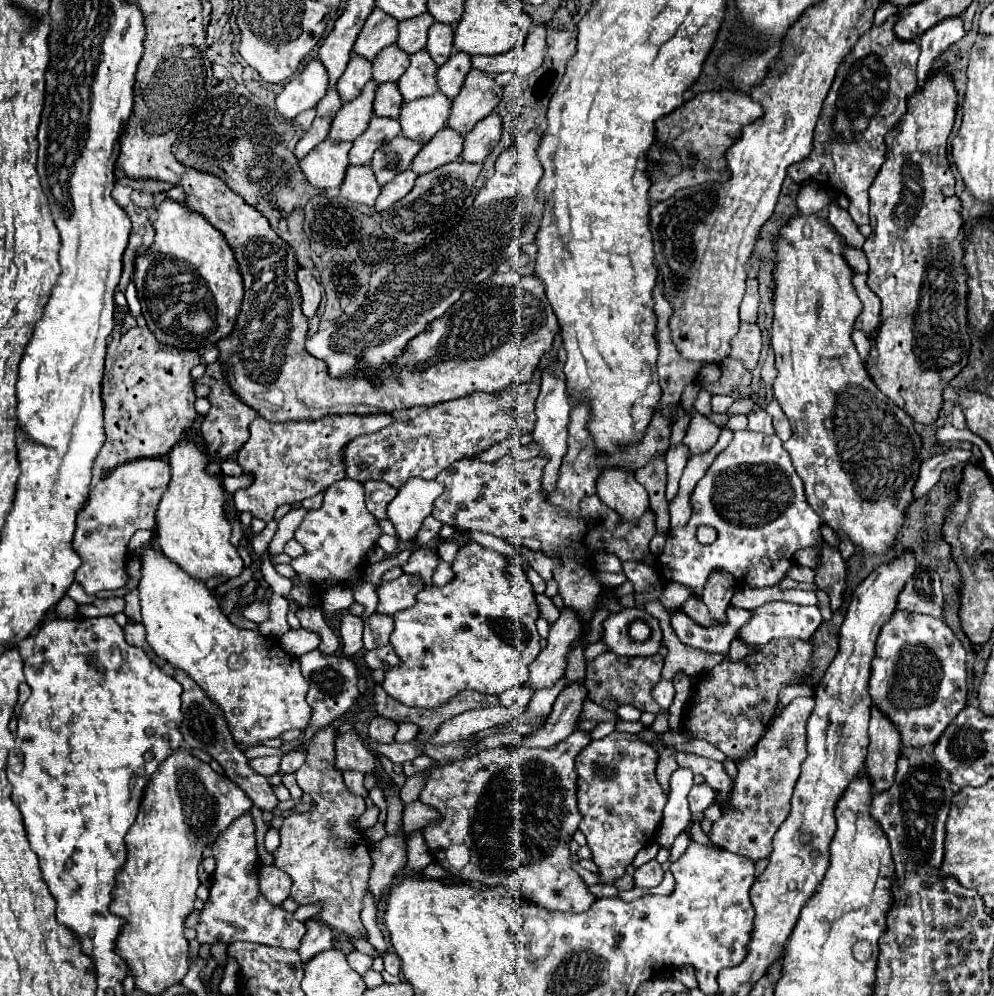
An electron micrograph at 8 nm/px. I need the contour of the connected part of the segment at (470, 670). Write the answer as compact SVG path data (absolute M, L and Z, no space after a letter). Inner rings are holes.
M469 540L459 548L453 562L453 572L455 580L451 584L443 588L425 586L425 590L417 594L415 606L395 614L391 646L395 648L401 664L385 672L383 688L407 706L437 708L465 688L473 688L483 694L501 694L521 686L529 680L529 664L541 652L539 634L535 628L539 608L531 582L517 564L511 564L501 554Z

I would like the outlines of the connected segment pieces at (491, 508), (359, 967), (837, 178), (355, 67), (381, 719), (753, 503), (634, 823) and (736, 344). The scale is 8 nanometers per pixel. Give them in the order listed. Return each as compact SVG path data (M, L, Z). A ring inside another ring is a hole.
M511 454L503 456L501 460L487 464L479 458L465 458L461 462L455 462L449 466L449 470L443 470L435 480L445 484L445 492L435 500L433 504L433 518L437 518L443 524L449 524L461 532L469 530L481 530L489 532L499 538L535 538L541 542L541 552L549 558L557 558L561 562L561 568L553 572L553 578L559 584L559 594L565 600L565 608L573 608L583 620L585 628L589 628L589 620L593 616L597 596L603 590L603 584L599 580L599 570L593 566L593 556L597 552L615 554L621 562L641 562L649 554L649 542L655 536L655 512L647 510L639 520L623 520L617 512L609 510L595 494L587 496L579 504L579 516L571 516L567 510L559 506L551 506L541 492L541 476L543 476L545 456L537 456L533 460L515 460Z
M353 950L353 952L347 956L347 960L349 960L349 966L351 966L353 970L357 970L359 974L365 974L367 970L371 970L371 964L373 964L373 958L371 958L371 956L365 956L365 954L357 952L357 950Z
M891 16L881 26L873 26L867 34L863 34L851 52L843 58L841 66L837 68L833 86L823 102L821 116L815 126L813 134L813 150L805 158L805 162L793 164L789 168L789 176L797 184L805 184L807 180L817 180L837 192L843 192L849 198L849 214L857 226L869 224L869 188L885 162L885 134L895 130L907 112L907 100L917 90L917 58L919 58L919 46L915 42L901 42L893 34L893 24L897 22L895 16Z
M351 54L351 60L347 64L347 70L337 82L337 90L345 102L357 98L363 90L363 86L371 80L371 62L365 56Z
M375 716L369 724L369 738L377 742L393 742L397 732L397 722L385 716Z
M751 430L735 432L731 444L715 458L707 474L697 482L691 494L693 514L683 527L671 528L667 534L667 544L663 552L655 558L655 570L665 582L679 582L687 586L695 596L701 598L707 578L715 570L729 572L737 584L749 588L773 587L787 576L795 552L801 548L817 546L821 538L821 518L805 500L803 482L797 476L789 452L783 448L783 442L777 436L757 434ZM701 524L713 526L719 536L713 544L703 546L695 538L695 530Z
M627 732L591 740L577 756L577 802L583 814L579 830L587 838L605 884L623 876L635 854L655 840L667 804L667 794L655 776L657 760L659 754L651 744Z
M741 322L739 332L731 338L729 358L737 358L743 362L747 370L753 370L761 352L761 330L757 324Z

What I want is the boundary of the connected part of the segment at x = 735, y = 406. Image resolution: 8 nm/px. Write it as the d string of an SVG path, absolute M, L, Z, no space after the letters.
M745 399L745 400L736 400L731 405L731 407L727 410L726 414L734 415L734 414L745 414L748 415L750 412L755 409L755 401L753 399Z

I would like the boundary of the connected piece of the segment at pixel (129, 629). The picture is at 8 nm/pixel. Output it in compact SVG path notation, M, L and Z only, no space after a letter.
M127 624L127 626L125 626L125 638L127 638L127 642L129 642L131 646L145 648L149 656L155 656L153 650L151 650L151 646L149 646L147 640L145 640L145 626L143 626L143 624Z

